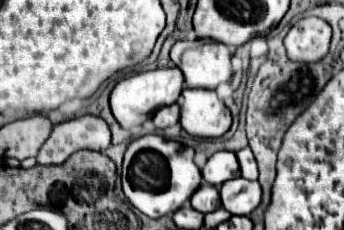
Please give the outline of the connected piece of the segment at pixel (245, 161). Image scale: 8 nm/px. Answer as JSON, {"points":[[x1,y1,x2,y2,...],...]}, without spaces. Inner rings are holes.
{"points":[[245,147,245,149,237,151,237,159,239,159,239,165,241,165,241,175,245,179,255,181,257,179,257,163,255,163,253,151,249,147]]}

